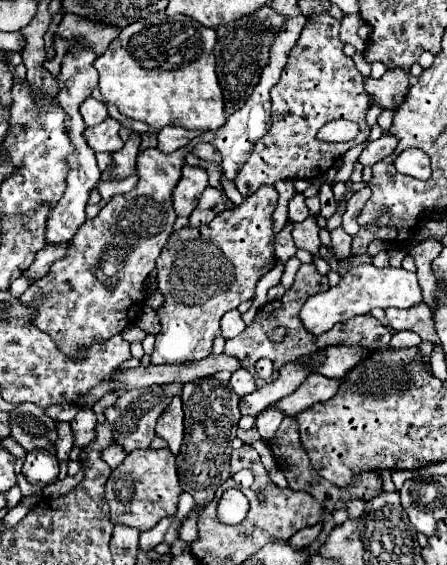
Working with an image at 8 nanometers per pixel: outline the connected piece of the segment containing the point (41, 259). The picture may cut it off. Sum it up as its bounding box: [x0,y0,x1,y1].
[25,242,69,280]

